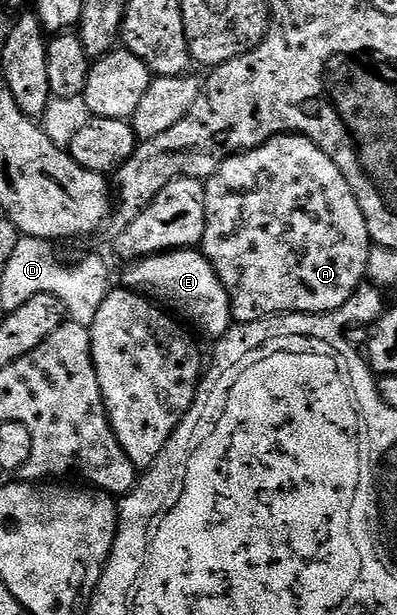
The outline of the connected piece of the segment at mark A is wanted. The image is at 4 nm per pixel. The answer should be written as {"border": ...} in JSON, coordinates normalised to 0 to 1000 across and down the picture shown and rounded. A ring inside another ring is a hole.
{"border":[[[705,218],[647,241],[589,250],[587,255],[569,257],[531,289],[519,291],[516,384],[506,395],[506,411],[526,423],[537,442],[547,442],[582,489],[582,515],[594,525],[630,527],[660,517],[688,517],[695,511],[834,511],[859,501],[859,494],[869,494],[879,481],[889,481],[902,465],[917,463],[937,402],[909,332],[899,332],[899,319],[889,319],[889,306],[879,306],[879,293],[859,286],[859,273],[849,273],[849,267],[839,267],[839,260],[829,260],[829,254],[819,254],[819,247],[798,241],[798,234],[758,218]]]}

